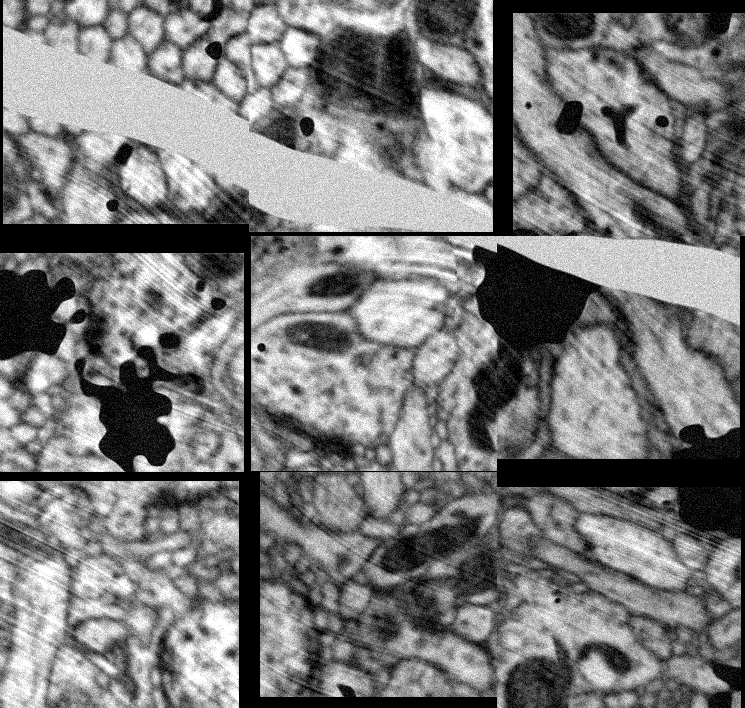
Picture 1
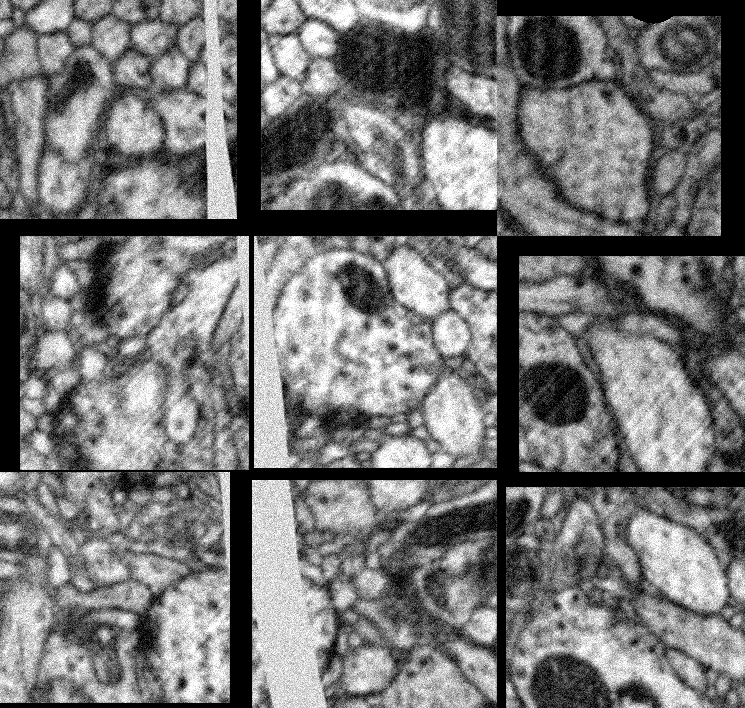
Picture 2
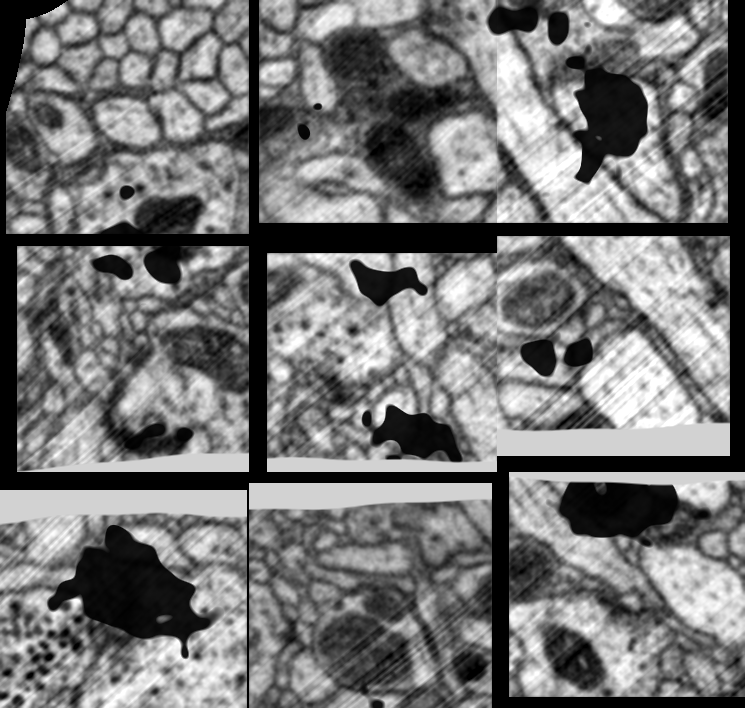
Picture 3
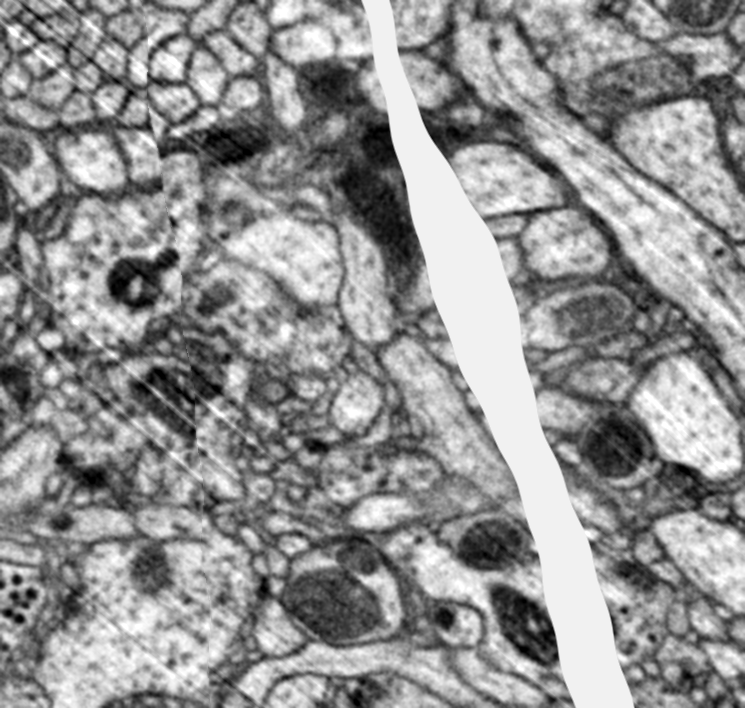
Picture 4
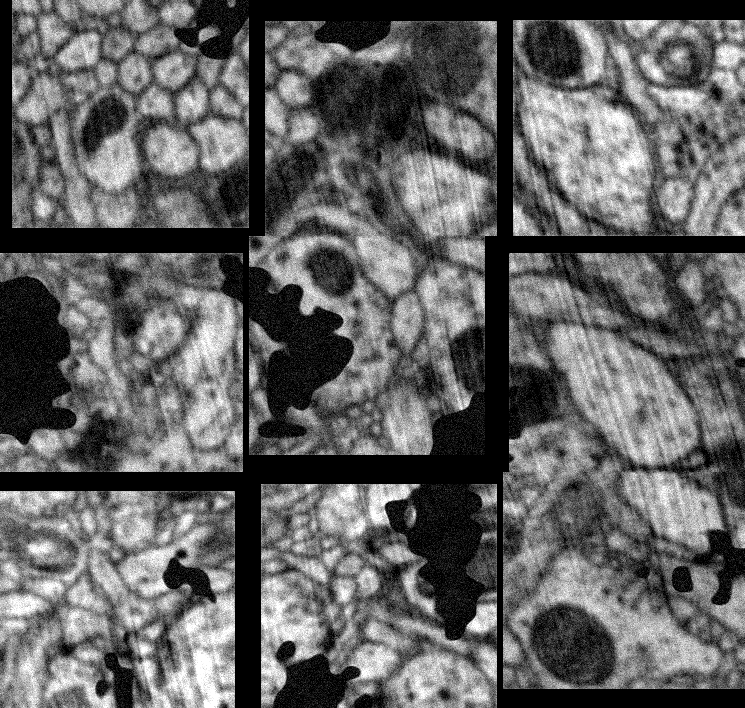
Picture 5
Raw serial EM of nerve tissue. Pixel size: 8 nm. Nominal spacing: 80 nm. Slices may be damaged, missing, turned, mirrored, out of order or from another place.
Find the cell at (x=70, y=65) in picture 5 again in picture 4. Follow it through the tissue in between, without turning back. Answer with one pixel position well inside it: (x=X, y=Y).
(x=48, y=57)

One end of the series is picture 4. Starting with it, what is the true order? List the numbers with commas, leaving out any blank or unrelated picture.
4, 3, 1, 2, 5

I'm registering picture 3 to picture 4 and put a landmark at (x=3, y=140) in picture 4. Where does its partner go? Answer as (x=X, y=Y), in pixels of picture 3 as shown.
(x=34, y=103)

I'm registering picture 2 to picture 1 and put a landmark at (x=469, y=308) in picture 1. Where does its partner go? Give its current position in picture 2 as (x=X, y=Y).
(x=474, y=318)

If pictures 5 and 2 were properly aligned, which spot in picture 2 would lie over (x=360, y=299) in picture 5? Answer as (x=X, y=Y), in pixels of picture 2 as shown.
(x=398, y=321)

